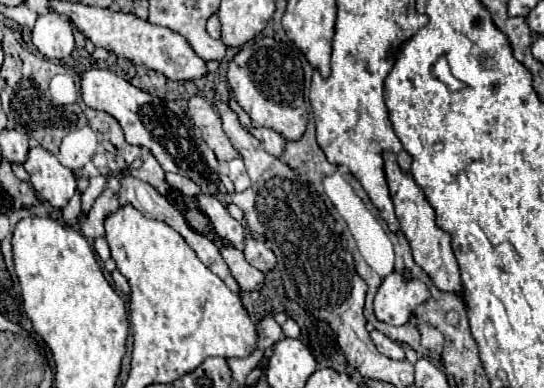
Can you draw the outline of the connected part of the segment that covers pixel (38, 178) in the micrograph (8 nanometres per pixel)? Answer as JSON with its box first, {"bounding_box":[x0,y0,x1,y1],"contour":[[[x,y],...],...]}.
{"bounding_box":[25,146,75,208],"contour":[[[31,146],[25,160],[25,170],[31,176],[31,186],[53,208],[65,208],[75,194],[75,176],[69,168],[59,164],[57,156],[41,146]]]}

